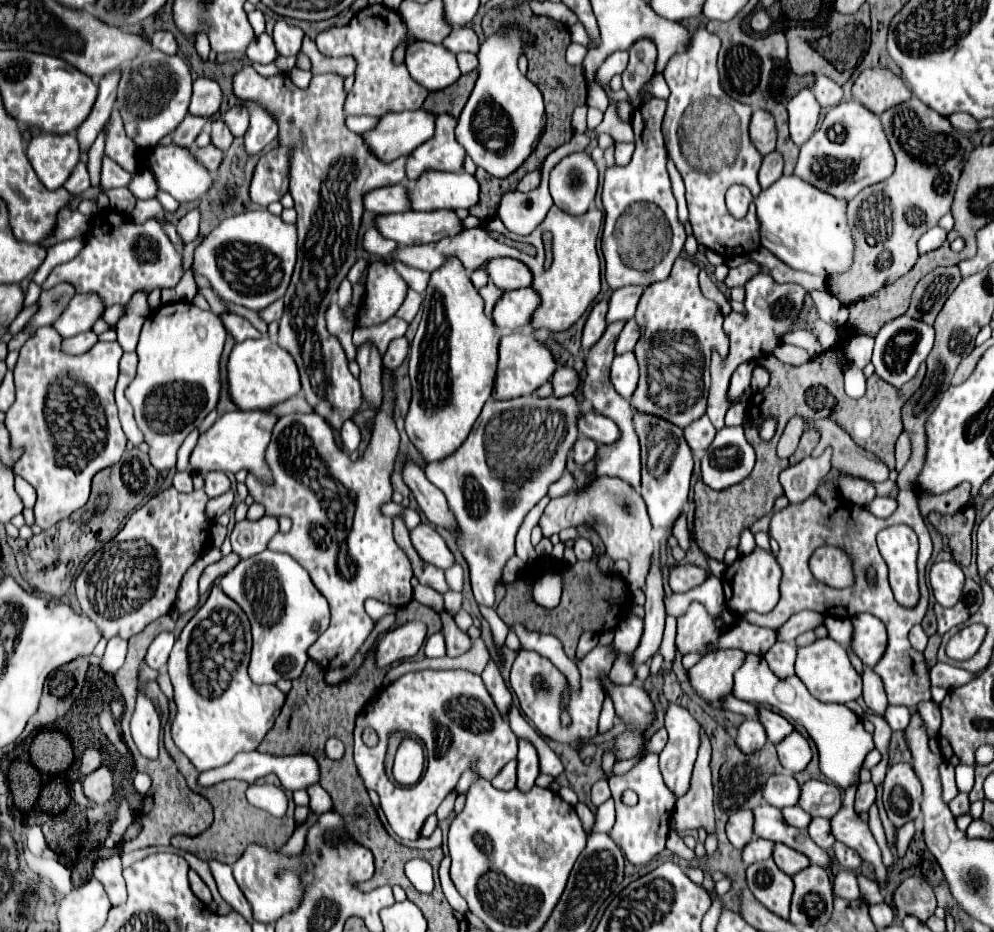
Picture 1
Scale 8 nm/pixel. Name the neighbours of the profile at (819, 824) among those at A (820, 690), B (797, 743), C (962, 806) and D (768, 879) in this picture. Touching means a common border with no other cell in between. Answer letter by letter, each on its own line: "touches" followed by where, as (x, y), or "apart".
A: apart
B: apart
C: apart
D: apart

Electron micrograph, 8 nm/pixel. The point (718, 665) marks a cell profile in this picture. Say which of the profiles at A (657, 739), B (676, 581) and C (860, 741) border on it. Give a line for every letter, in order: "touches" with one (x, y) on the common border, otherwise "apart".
A: apart
B: apart
C: touches (734, 672)

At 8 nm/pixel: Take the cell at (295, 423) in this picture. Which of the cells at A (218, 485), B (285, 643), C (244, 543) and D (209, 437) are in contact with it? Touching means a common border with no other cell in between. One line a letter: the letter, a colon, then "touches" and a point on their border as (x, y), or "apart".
A: apart
B: touches (315, 587)
C: touches (271, 539)
D: touches (265, 460)

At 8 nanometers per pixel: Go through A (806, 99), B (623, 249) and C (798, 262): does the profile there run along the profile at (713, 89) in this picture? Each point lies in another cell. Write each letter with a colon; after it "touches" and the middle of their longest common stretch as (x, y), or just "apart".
A: apart
B: touches (663, 133)
C: touches (759, 223)

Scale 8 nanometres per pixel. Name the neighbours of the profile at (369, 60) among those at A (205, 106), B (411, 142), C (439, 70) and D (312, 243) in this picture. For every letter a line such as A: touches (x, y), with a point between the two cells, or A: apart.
A: apart
B: touches (401, 111)
C: touches (414, 79)
D: touches (343, 105)

